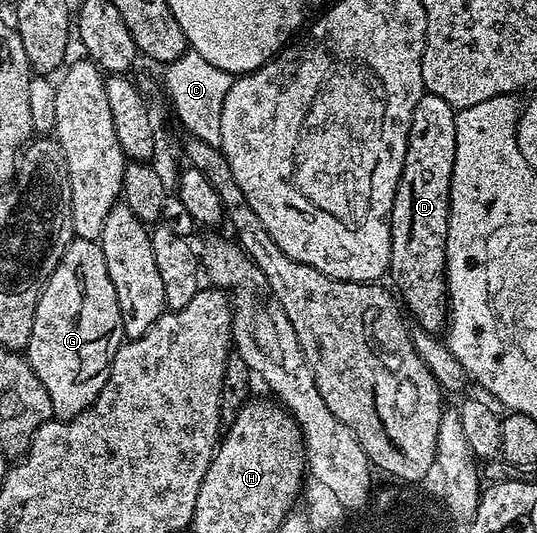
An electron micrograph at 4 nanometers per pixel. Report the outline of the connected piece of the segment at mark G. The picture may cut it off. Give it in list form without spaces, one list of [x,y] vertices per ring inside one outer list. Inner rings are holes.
[[[74,237],[65,248],[57,268],[51,273],[49,280],[43,286],[41,296],[37,300],[37,312],[33,316],[33,332],[29,336],[29,344],[25,351],[25,357],[29,360],[33,372],[37,372],[37,380],[41,380],[41,384],[45,384],[45,392],[49,392],[49,404],[53,404],[53,415],[56,419],[75,418],[95,403],[101,388],[105,388],[105,380],[109,376],[109,368],[113,364],[113,356],[117,356],[119,347],[123,345],[124,341],[125,335],[121,324],[121,308],[117,308],[117,292],[113,292],[113,280],[109,280],[109,268],[105,268],[105,252],[99,247],[99,243],[96,240]]]

